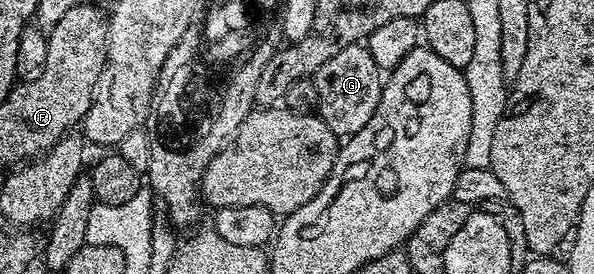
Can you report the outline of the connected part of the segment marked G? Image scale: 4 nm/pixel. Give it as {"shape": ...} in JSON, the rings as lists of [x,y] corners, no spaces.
{"shape":[[[366,44],[350,45],[338,51],[337,55],[317,68],[313,80],[319,96],[317,115],[327,124],[329,131],[335,133],[336,138],[350,137],[352,133],[361,131],[369,119],[373,119],[383,94],[384,78]]]}

